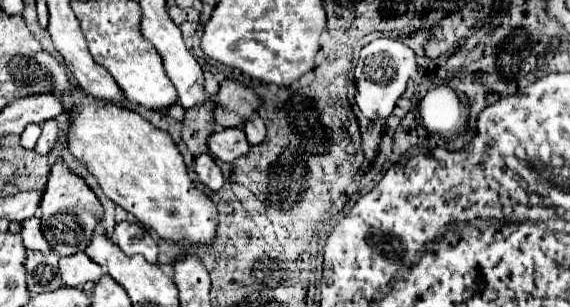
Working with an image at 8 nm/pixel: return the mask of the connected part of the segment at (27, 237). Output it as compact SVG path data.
M30 217L30 219L22 221L20 235L22 235L22 241L24 241L26 249L36 249L36 251L44 251L44 253L52 251L46 243L42 231L40 231L40 219L38 217Z

